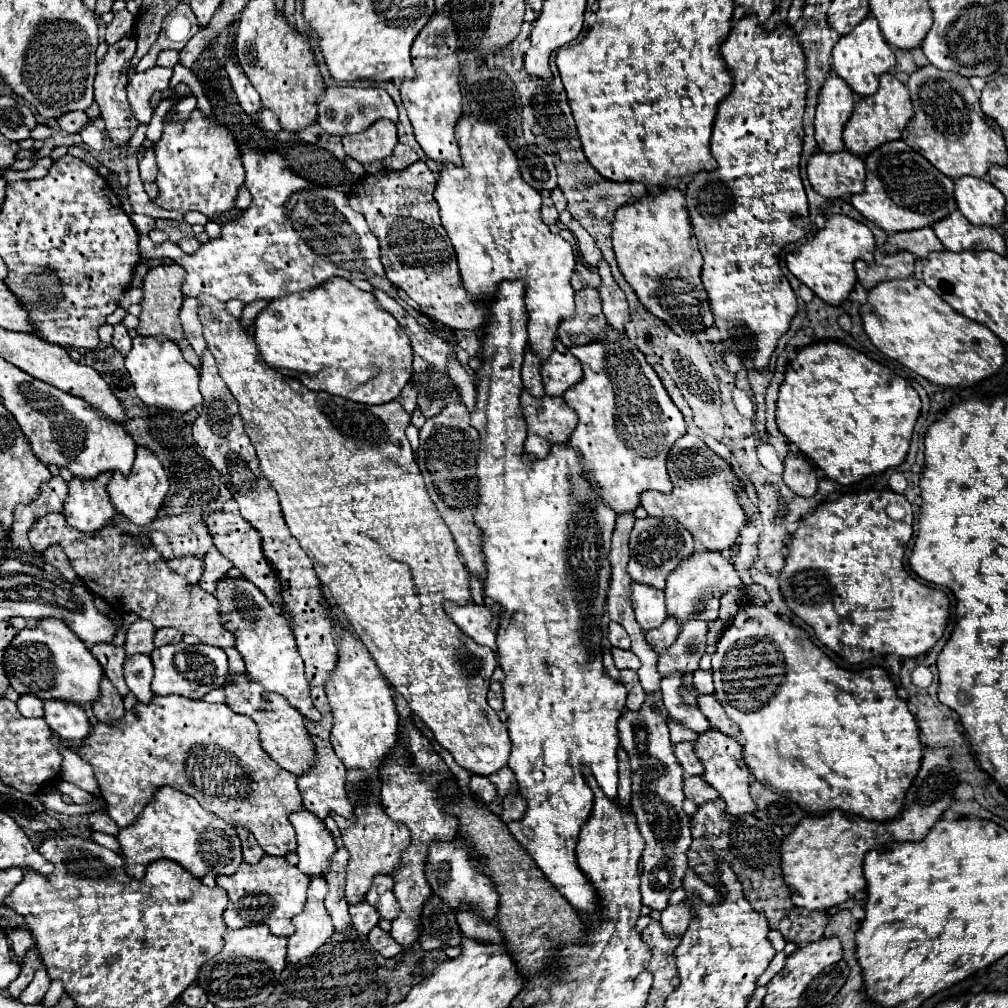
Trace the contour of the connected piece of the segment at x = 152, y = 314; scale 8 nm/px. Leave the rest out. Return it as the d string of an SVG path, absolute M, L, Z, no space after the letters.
M170 263L170 265L158 265L158 267L152 267L146 277L144 277L144 285L142 285L142 291L144 291L144 297L142 297L142 313L140 313L140 325L136 327L138 335L144 335L144 337L156 337L156 335L162 335L162 337L168 337L172 339L184 353L184 359L200 369L200 357L194 353L194 349L188 345L186 337L184 337L184 329L180 325L180 317L178 317L178 311L180 311L180 305L182 305L182 299L184 299L184 293L182 293L182 283L184 283L184 277L186 277L186 271L176 265L176 263Z

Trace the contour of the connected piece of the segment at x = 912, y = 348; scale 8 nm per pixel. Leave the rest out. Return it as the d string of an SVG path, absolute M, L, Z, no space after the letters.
M908 277L898 281L880 281L868 289L868 299L860 309L864 331L870 341L888 357L908 369L944 387L970 387L990 375L996 375L1004 363L1000 339L980 323L956 313L922 279Z

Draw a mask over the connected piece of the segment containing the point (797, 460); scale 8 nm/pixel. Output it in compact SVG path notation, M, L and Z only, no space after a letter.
M788 453L784 459L784 483L802 497L810 497L818 489L818 473L814 463L802 453Z

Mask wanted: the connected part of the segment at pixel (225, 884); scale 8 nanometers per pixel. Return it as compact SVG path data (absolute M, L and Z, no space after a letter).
M264 855L258 865L242 863L234 875L218 875L216 883L218 887L226 889L230 899L224 911L224 923L230 929L266 923L274 935L290 937L294 933L292 917L304 909L310 877L306 873L300 873L298 867L288 865L284 857Z

